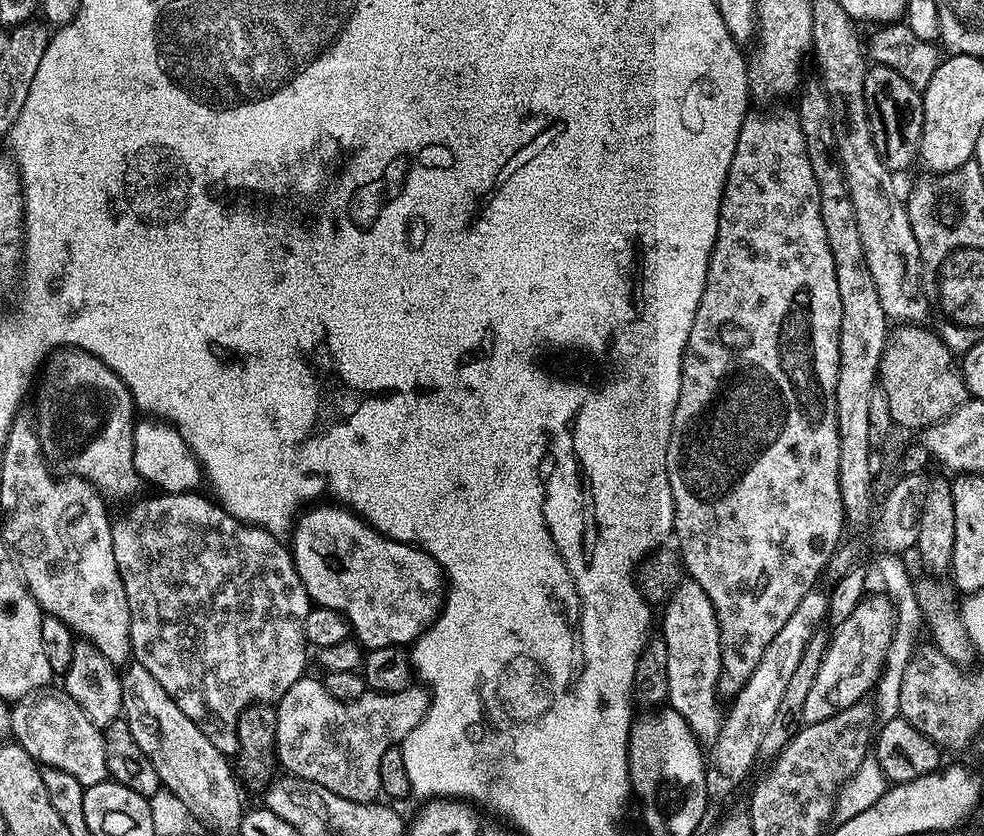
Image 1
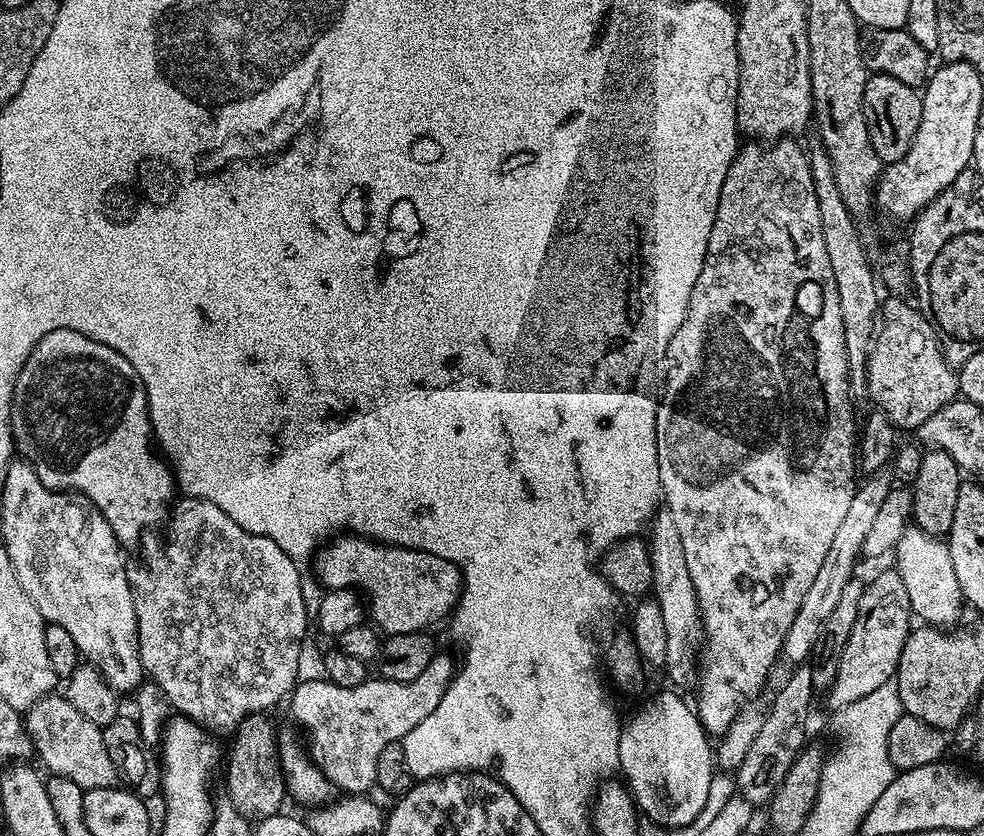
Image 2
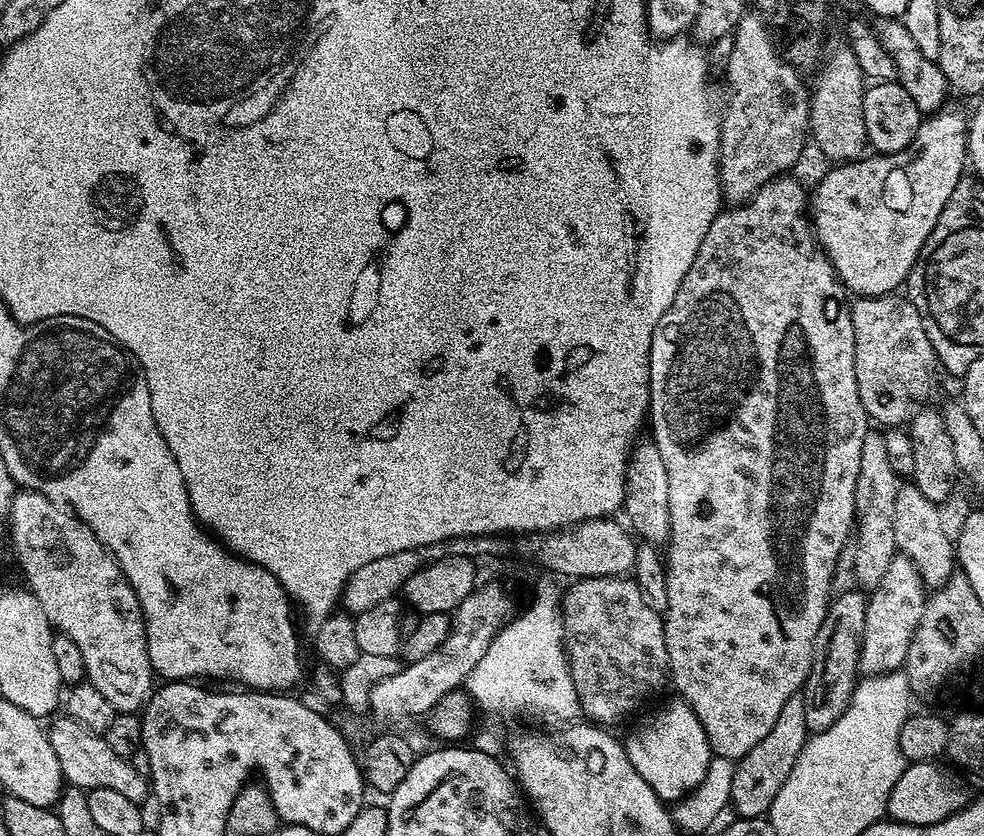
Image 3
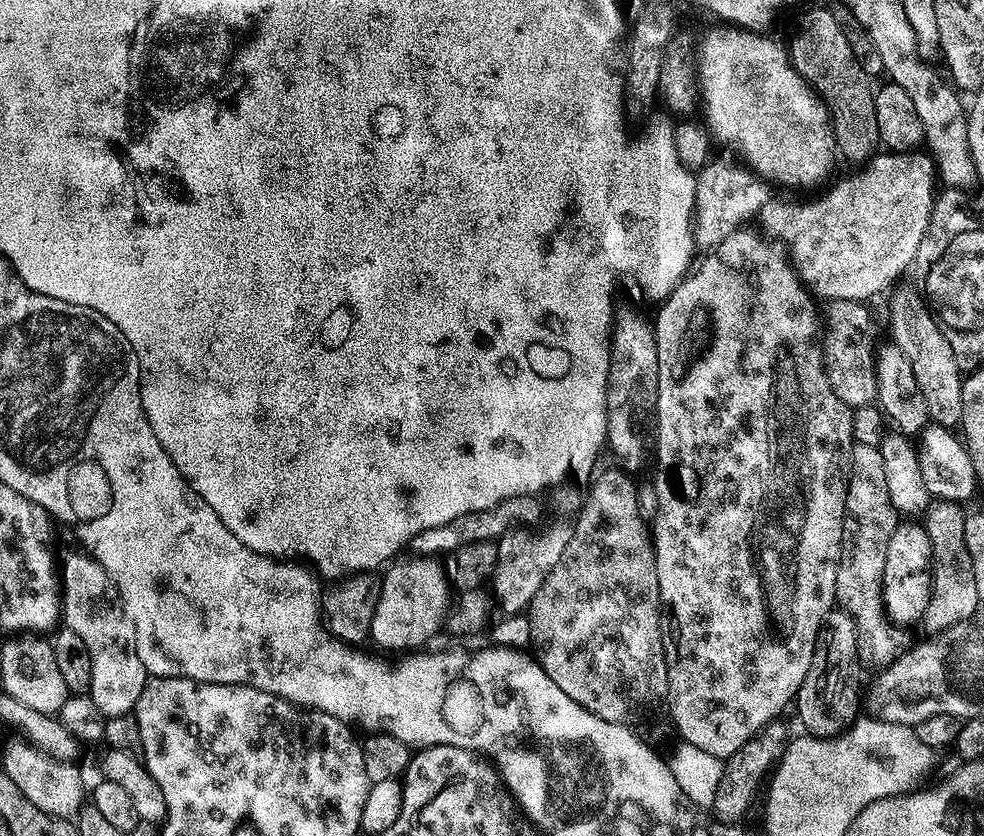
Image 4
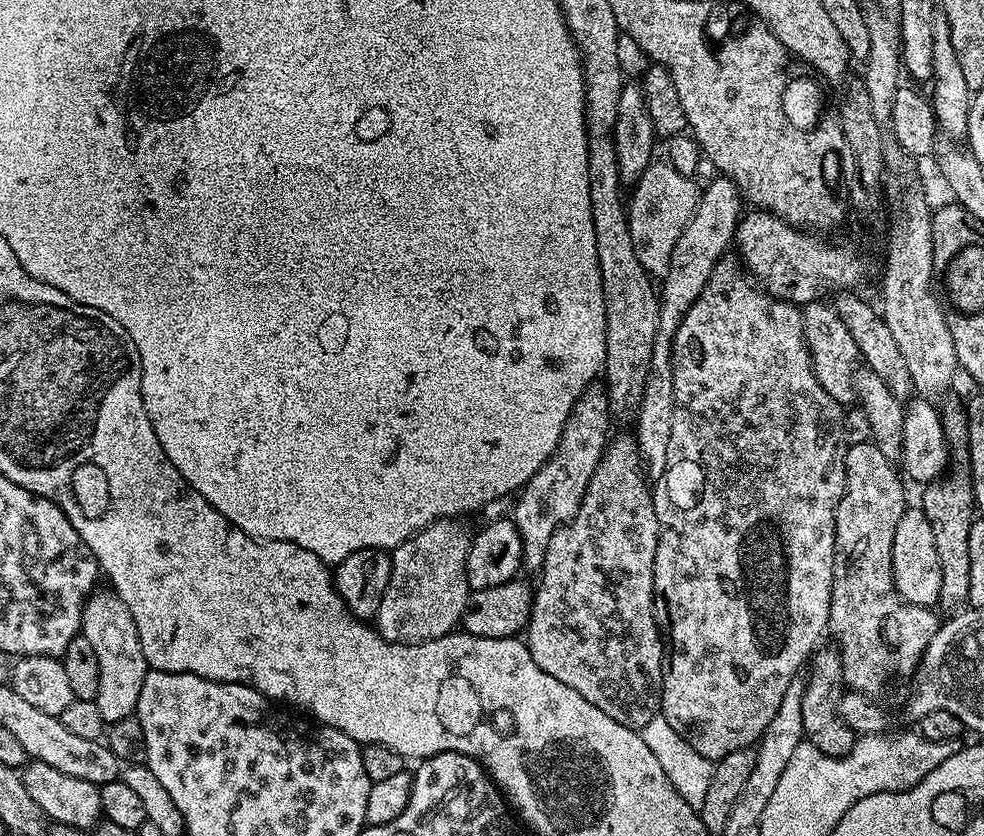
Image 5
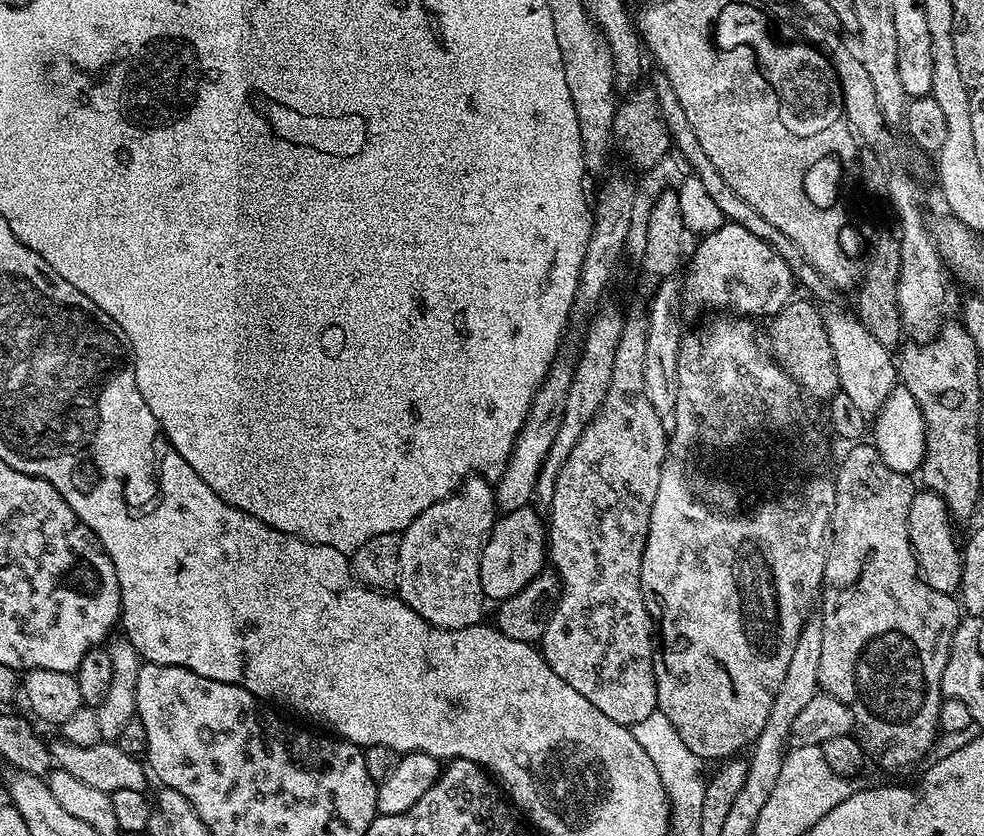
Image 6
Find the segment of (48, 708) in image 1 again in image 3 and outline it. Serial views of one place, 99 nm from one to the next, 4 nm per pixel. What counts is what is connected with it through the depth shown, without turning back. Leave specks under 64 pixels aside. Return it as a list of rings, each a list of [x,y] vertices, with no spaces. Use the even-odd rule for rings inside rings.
[[[60,715],[51,721],[51,723],[53,722],[52,728],[50,724],[47,734],[50,738],[50,746],[54,746],[54,755],[58,758],[58,766],[62,766],[65,781],[73,788],[118,790],[118,794],[130,798],[130,802],[143,805],[144,799],[149,799],[150,796],[150,784],[145,773],[141,769],[140,773],[132,765],[133,761],[129,757],[114,754],[114,750],[110,750],[110,746],[105,742],[103,735],[86,732],[83,726],[73,720],[71,716]]]

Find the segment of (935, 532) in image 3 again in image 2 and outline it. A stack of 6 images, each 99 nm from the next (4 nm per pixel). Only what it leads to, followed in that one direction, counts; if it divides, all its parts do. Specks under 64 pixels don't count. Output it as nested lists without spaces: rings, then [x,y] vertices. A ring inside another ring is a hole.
[[[909,526],[898,539],[894,549],[895,556],[894,571],[906,585],[913,617],[933,628],[951,629],[957,623],[955,620],[960,616],[960,607],[965,607],[966,601],[958,586],[958,574],[954,574],[954,562],[950,562],[947,543],[918,527]]]

